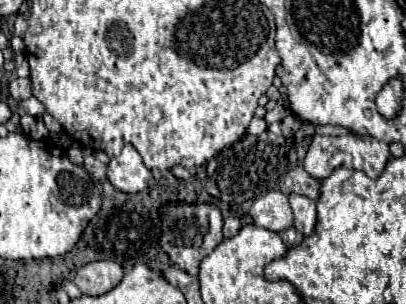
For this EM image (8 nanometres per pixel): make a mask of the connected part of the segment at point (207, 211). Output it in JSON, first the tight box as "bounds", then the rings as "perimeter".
{"bounds":[159,201,223,275],"perimeter":[[[169,201],[159,207],[161,217],[161,231],[159,231],[159,247],[169,255],[171,263],[187,271],[189,275],[197,275],[199,263],[203,257],[207,257],[221,241],[221,227],[223,217],[217,205],[209,203],[185,203],[185,201]]]}

